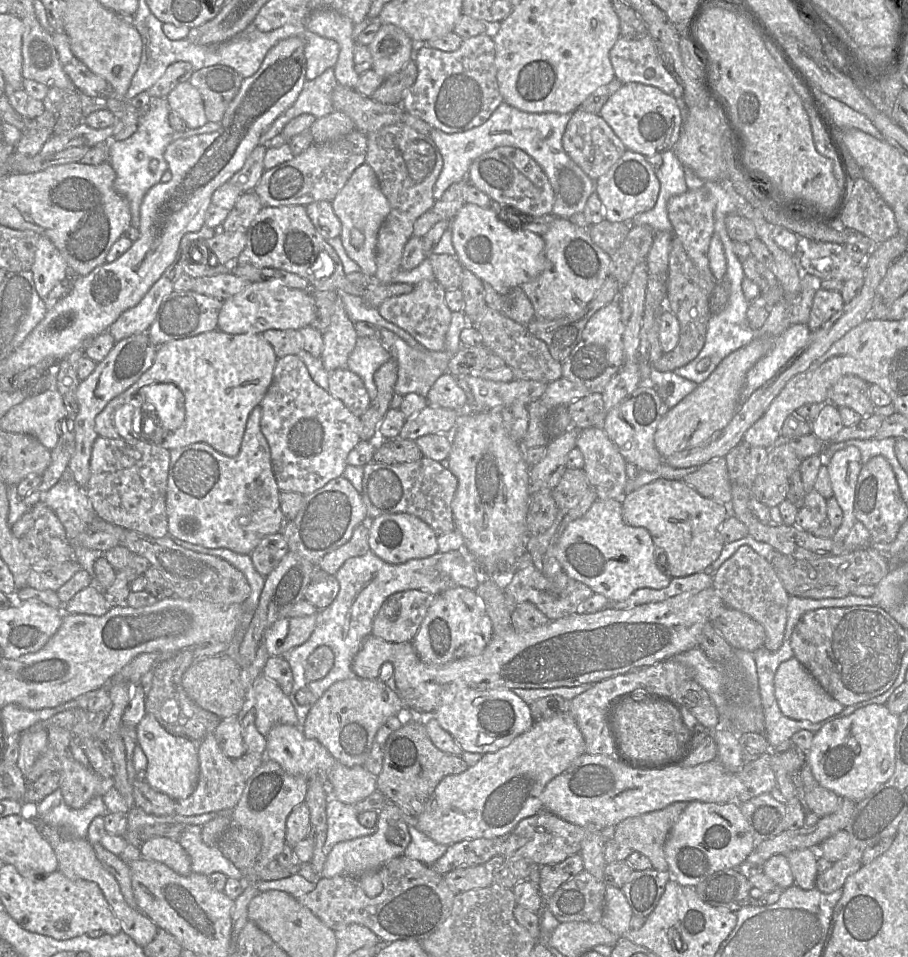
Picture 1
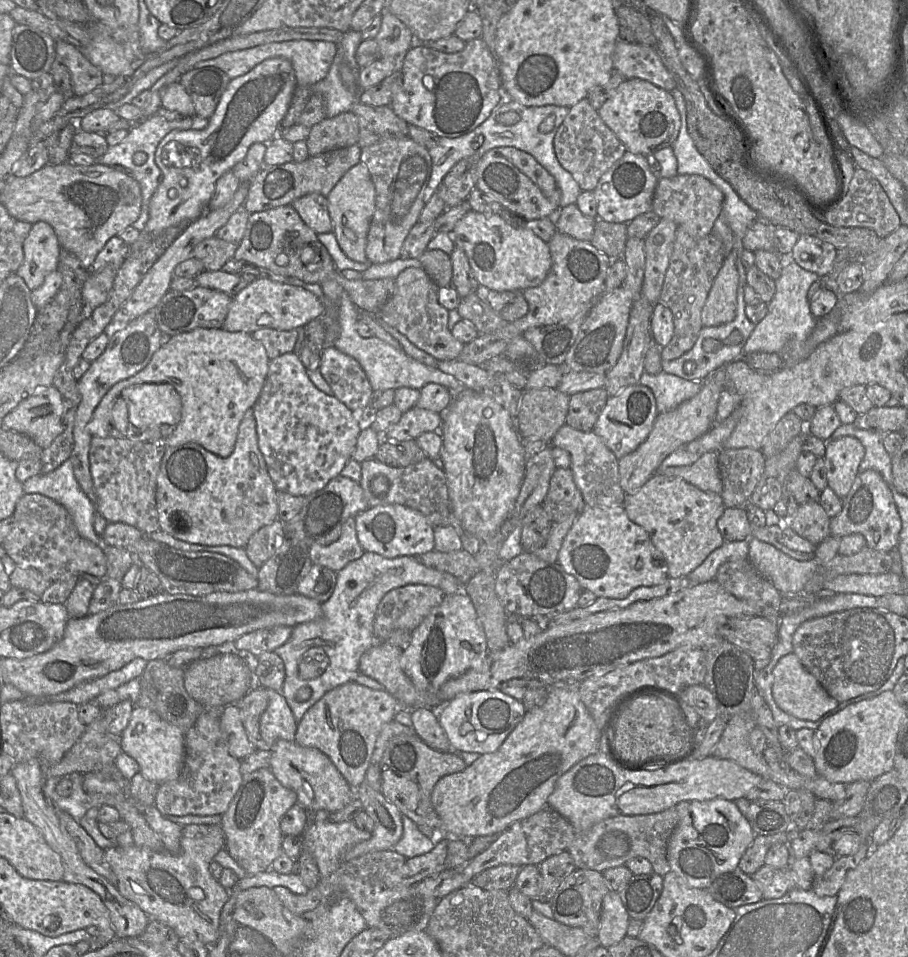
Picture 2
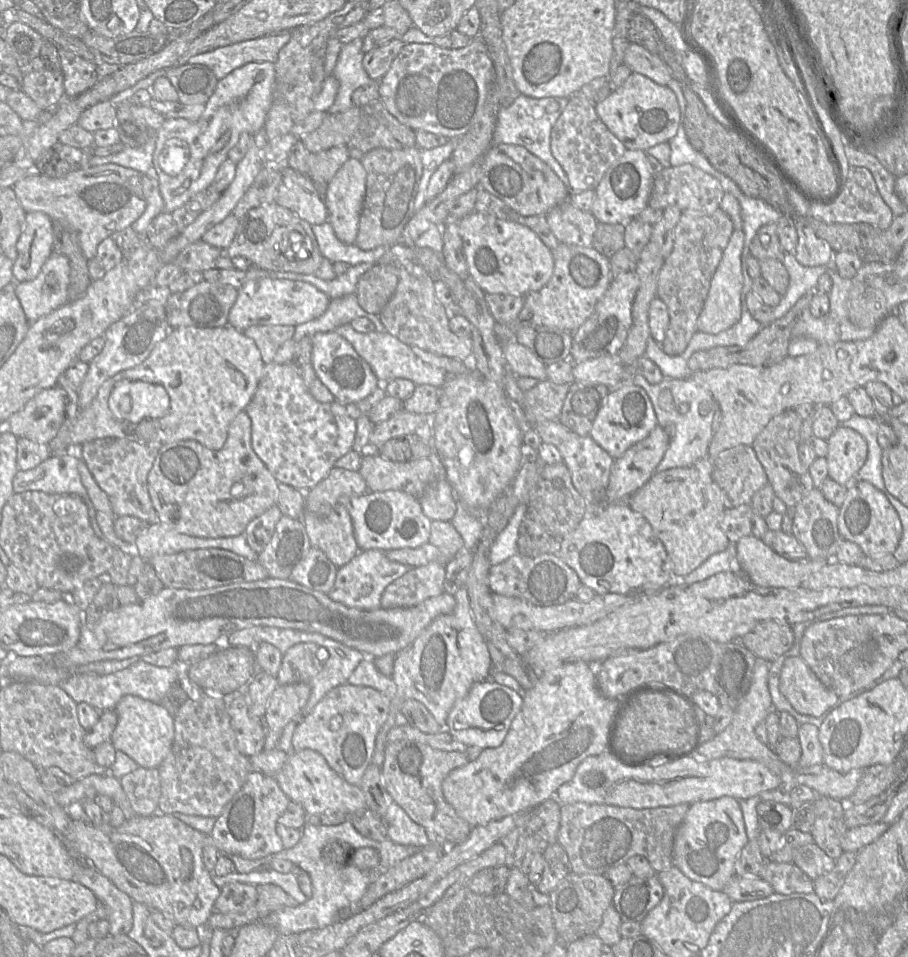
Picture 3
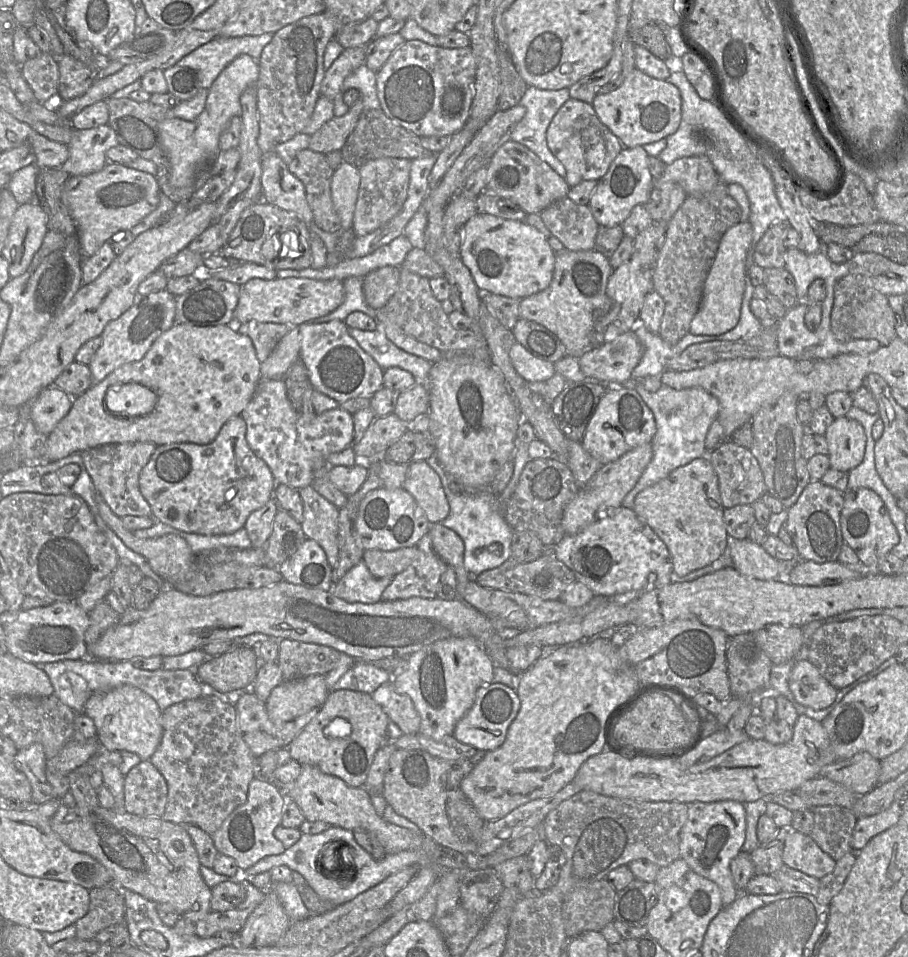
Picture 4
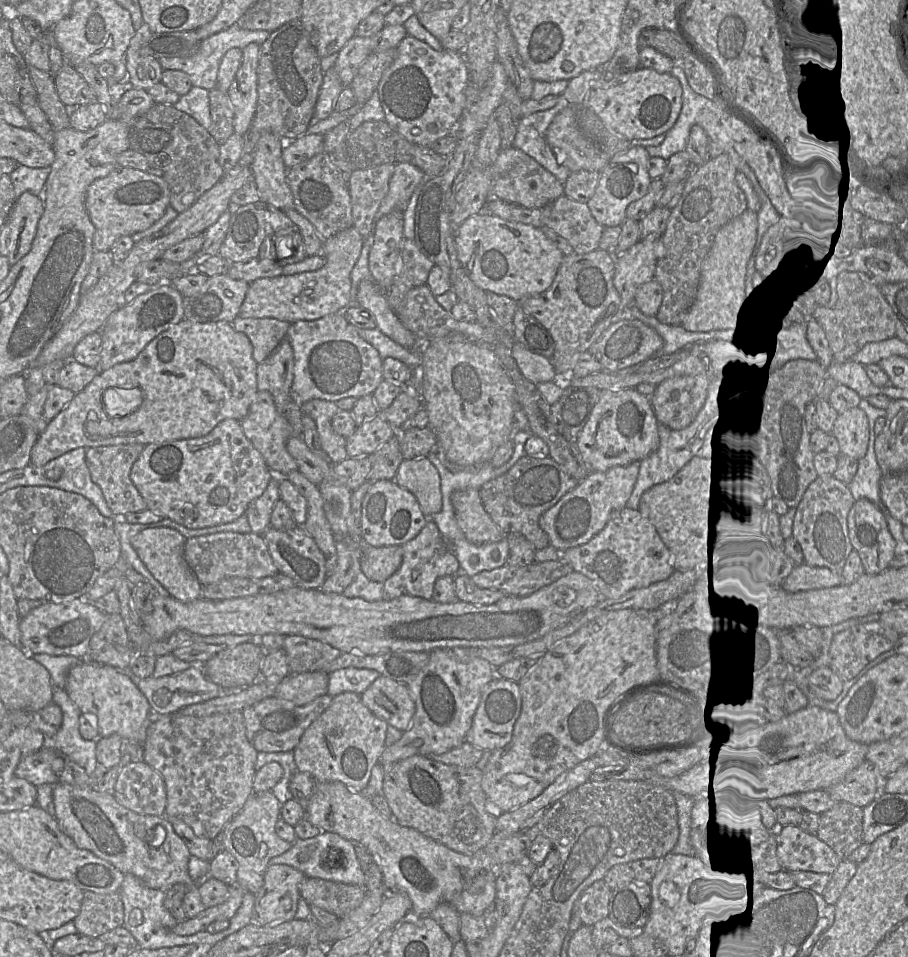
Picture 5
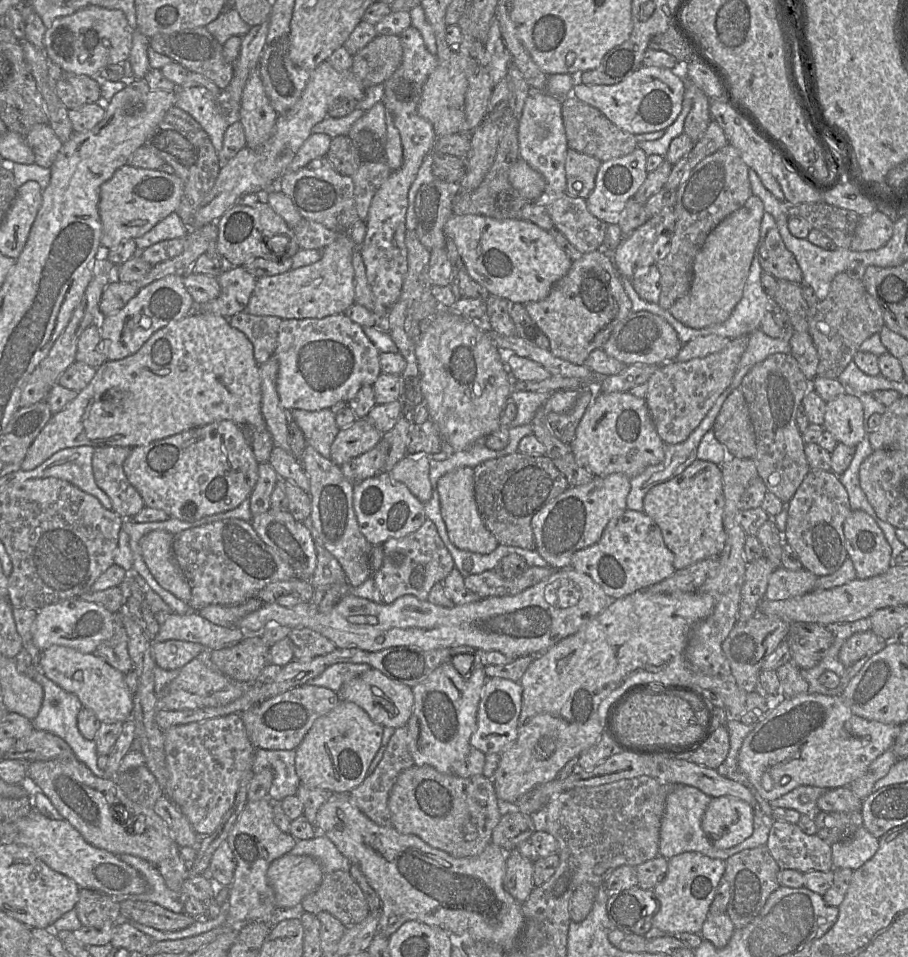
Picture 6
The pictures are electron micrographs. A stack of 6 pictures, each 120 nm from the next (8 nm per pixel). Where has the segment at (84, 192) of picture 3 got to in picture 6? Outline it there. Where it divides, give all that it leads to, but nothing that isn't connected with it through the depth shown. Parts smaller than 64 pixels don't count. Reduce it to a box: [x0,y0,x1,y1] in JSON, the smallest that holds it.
[98,165,183,251]

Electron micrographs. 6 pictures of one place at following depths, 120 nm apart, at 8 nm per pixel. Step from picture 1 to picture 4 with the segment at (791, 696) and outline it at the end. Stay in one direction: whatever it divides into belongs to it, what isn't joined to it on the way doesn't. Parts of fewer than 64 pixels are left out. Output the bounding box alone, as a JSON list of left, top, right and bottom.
[788,660,839,710]

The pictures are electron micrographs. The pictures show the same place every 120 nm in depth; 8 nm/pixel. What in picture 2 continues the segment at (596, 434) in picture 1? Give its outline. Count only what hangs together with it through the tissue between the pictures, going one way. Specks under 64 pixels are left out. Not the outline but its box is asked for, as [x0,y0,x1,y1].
[549,425,625,506]

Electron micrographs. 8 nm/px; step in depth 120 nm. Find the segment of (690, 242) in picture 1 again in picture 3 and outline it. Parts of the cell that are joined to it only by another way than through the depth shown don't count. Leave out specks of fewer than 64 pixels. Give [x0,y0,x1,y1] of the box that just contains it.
[648,165,725,214]

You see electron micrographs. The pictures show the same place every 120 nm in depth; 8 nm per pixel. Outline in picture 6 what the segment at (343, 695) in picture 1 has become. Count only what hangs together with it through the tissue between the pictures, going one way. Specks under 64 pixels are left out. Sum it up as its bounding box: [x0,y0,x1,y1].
[295,700,383,795]

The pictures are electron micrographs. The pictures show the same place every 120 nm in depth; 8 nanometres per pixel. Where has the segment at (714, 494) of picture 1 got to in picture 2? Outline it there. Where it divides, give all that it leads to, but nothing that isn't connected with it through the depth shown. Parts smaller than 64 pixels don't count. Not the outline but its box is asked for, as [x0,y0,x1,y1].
[656,452,723,495]

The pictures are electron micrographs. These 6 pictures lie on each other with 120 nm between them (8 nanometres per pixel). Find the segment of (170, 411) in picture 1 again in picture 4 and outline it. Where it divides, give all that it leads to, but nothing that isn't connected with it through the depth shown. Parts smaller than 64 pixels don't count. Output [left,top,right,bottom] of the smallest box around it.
[104,382,157,417]

